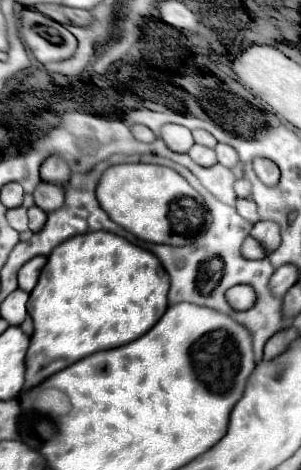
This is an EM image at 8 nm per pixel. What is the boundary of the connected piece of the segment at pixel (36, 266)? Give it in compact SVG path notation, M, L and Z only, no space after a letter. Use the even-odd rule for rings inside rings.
M34 257L30 261L24 263L24 267L18 271L18 289L22 291L32 291L36 281L38 281L38 275L40 275L40 269L46 265L46 257Z

